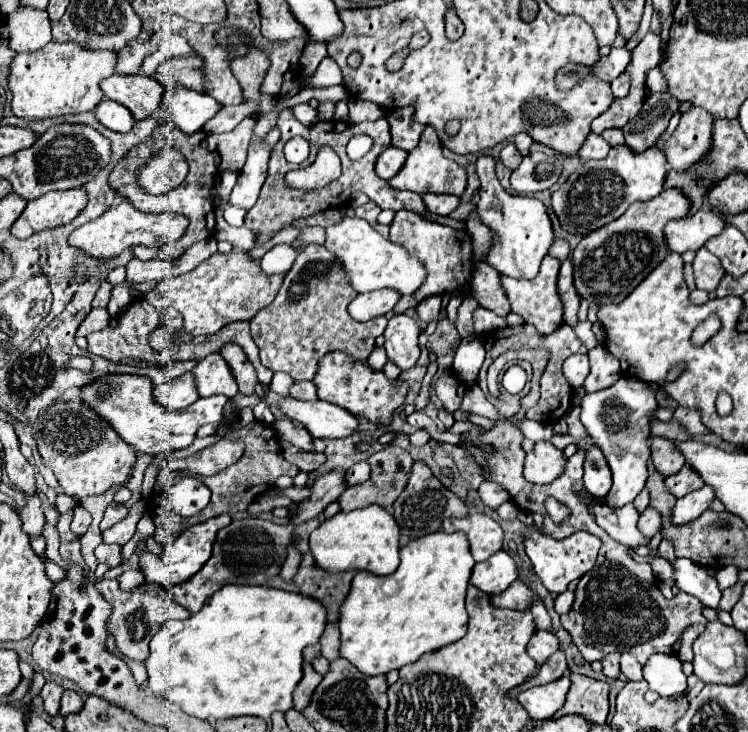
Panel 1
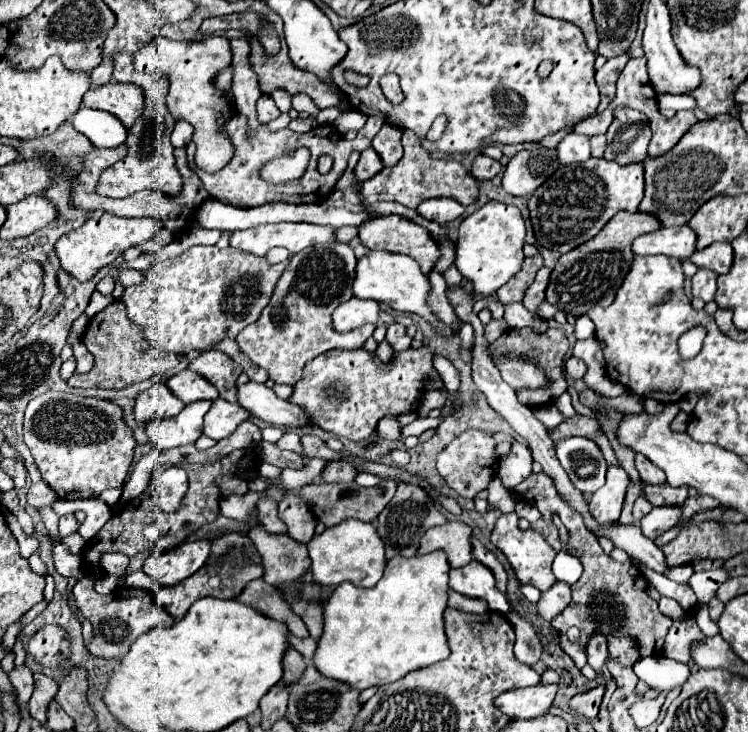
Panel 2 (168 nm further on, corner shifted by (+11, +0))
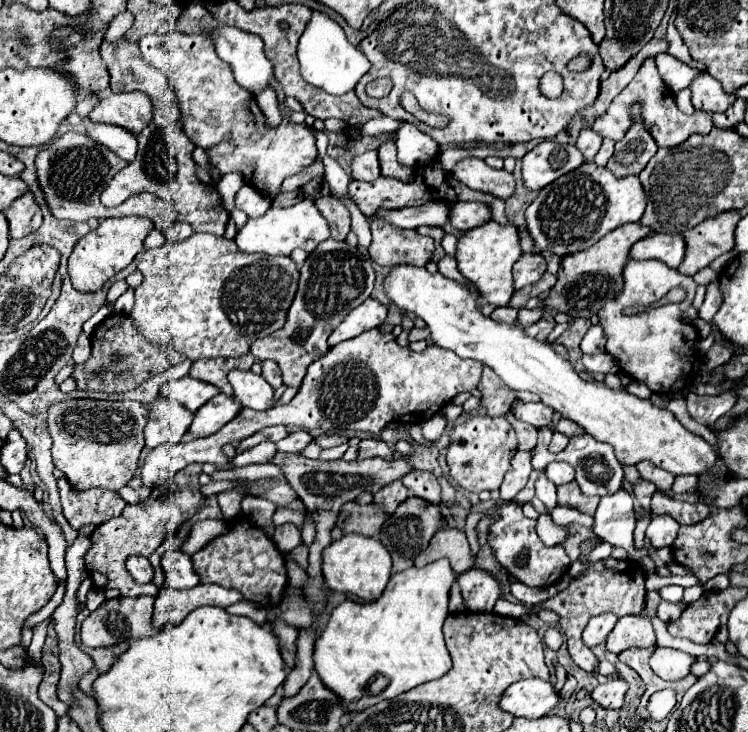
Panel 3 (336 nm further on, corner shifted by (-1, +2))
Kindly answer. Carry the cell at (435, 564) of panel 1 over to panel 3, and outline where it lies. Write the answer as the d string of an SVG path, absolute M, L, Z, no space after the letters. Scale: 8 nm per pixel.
M436 560L424 568L408 568L394 574L388 580L382 596L372 604L358 604L354 600L344 600L336 606L316 638L314 644L314 670L328 690L340 696L346 712L362 712L382 700L392 700L402 692L412 690L424 682L444 676L450 666L450 654L444 644L442 624L448 616L448 592L454 584L454 572L448 560Z

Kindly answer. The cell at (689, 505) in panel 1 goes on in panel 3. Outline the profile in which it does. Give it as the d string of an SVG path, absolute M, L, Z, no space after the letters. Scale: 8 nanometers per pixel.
M654 516L646 530L646 538L652 542L654 548L670 548L672 540L676 540L678 528L680 524L670 516Z

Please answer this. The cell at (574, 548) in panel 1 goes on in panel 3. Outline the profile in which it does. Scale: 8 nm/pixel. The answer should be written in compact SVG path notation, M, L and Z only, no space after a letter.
M500 502L498 506L498 520L490 526L488 534L488 544L492 548L492 556L498 560L498 564L514 576L518 582L526 586L536 586L536 588L548 588L554 582L558 582L568 566L570 558L564 552L562 546L552 546L546 548L544 542L536 534L536 520L530 520L522 514L522 506L518 502Z

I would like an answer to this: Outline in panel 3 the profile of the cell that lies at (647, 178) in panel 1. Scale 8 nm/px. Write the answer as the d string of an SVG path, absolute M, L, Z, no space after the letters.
M586 162L574 172L560 176L554 184L542 188L538 198L528 206L526 224L534 240L534 254L552 252L556 256L566 256L586 250L614 228L638 222L644 208L646 194L638 176L616 178L608 168Z

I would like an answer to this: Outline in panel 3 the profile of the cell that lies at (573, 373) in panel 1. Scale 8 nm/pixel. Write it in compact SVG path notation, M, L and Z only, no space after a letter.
M596 354L596 356L582 356L582 362L586 366L586 372L590 374L616 374L620 368L616 366L616 360L608 354Z

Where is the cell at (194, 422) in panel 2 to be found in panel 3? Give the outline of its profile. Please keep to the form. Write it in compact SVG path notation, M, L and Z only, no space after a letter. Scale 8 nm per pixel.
M222 392L218 396L214 396L212 400L208 400L196 414L194 414L194 422L186 434L188 438L204 438L210 436L214 432L218 432L220 426L228 424L228 420L236 418L236 414L242 410L242 406L232 398L232 396L224 396Z

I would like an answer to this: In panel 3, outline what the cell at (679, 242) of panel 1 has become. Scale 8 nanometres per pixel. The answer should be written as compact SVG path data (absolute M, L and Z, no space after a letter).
M650 234L630 248L632 260L660 260L670 268L678 268L684 258L686 244L682 234Z

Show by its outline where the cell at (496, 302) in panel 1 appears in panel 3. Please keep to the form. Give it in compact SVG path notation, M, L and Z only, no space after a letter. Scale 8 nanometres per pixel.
M496 308L496 310L492 312L492 316L494 316L494 320L498 320L498 322L514 324L514 322L518 320L518 310L514 310L514 308Z

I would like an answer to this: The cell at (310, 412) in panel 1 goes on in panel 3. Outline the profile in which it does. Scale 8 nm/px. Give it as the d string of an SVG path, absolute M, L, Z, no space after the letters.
M234 368L228 372L228 382L234 388L234 398L240 400L244 408L266 410L274 406L274 388L262 376Z

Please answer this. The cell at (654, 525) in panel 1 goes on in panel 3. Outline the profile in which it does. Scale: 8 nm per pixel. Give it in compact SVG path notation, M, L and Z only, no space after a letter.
M638 480L634 486L632 486L632 494L636 496L638 504L644 508L644 510L650 510L650 500L652 500L652 494L656 492L656 486L648 480Z

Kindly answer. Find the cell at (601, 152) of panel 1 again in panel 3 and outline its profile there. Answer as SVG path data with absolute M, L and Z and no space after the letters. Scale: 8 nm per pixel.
M584 128L584 132L580 132L580 136L578 136L576 148L584 154L586 160L592 160L596 156L596 152L600 150L600 144L602 144L602 138L592 128Z

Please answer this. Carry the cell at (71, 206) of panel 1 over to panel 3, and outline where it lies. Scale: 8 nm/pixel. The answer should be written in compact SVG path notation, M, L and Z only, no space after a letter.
M26 192L24 196L16 198L2 214L8 220L10 238L24 238L36 232L42 224L42 212L40 206L34 202L32 192Z

